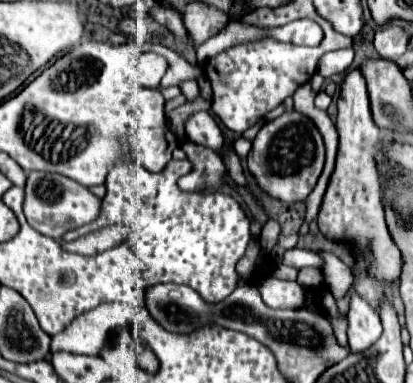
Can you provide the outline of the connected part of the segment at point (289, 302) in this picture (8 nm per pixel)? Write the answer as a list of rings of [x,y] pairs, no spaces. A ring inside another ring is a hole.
[[[268,278],[268,282],[260,282],[260,294],[262,300],[270,308],[282,308],[282,310],[294,310],[302,308],[306,302],[306,290],[298,282],[280,280],[280,278]]]

